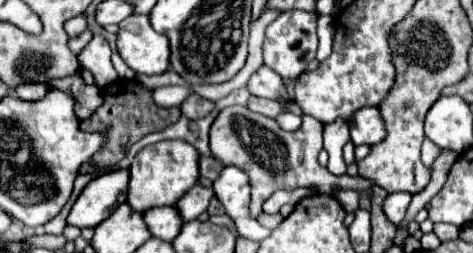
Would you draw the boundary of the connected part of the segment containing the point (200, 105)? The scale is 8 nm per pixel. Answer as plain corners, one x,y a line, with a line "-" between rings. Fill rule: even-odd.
191,93
179,107
181,107
181,113
187,119
201,119
201,117
205,117
213,109
213,103
203,99
203,97
199,97
197,93

